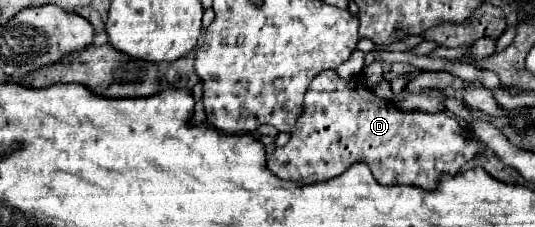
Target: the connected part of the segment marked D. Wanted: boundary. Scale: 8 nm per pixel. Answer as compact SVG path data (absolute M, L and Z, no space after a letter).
M335 70L321 72L305 94L305 110L297 120L289 142L269 154L267 166L281 180L313 184L343 174L351 164L369 164L373 176L381 184L413 184L433 188L441 174L457 174L461 166L477 156L477 144L467 136L461 122L448 112L399 112L391 102L375 96L367 84L357 80L343 80Z

